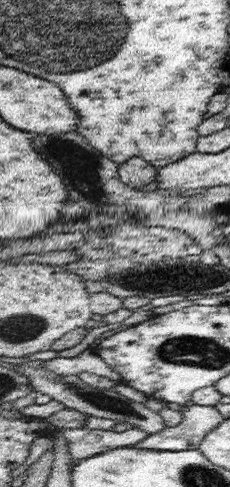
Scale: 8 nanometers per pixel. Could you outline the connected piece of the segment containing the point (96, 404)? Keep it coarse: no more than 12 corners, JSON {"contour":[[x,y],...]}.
{"contour":[[42,360],[21,366],[34,392],[92,417],[129,421],[147,434],[159,412],[121,391],[60,375]]}

